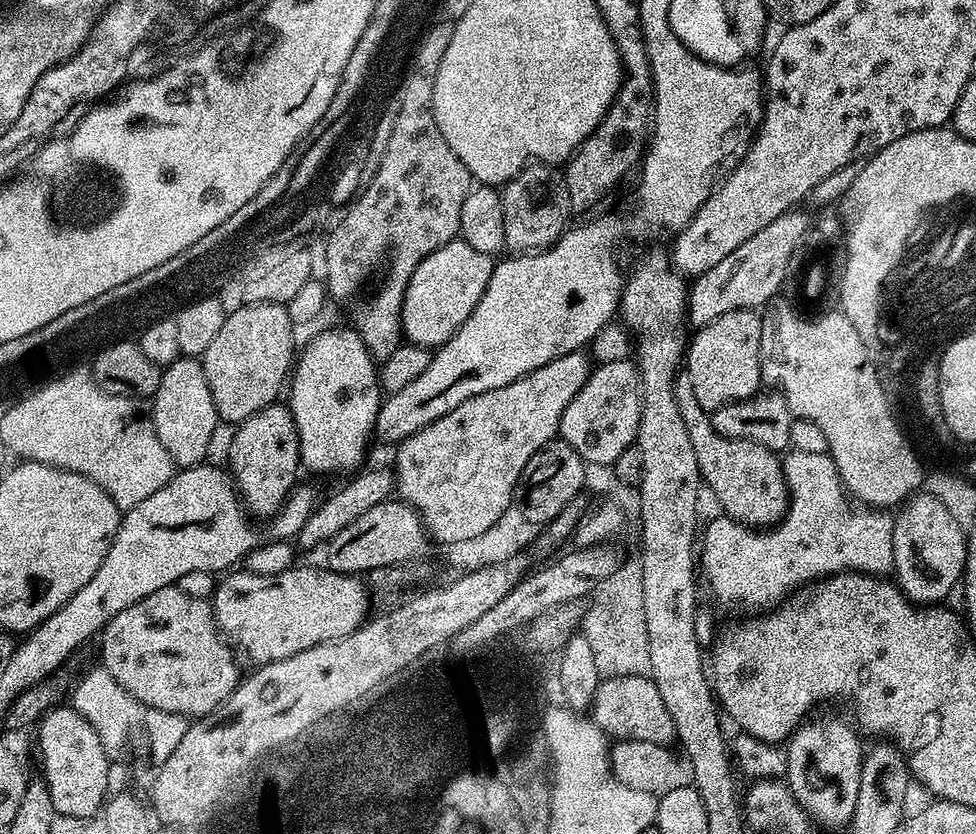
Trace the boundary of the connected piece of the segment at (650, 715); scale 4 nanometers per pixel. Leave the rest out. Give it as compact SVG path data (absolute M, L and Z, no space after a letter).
M646 677L601 679L593 695L590 719L604 731L606 737L615 738L617 741L641 740L668 746L676 740L676 730L662 702L662 694L658 694L656 683Z

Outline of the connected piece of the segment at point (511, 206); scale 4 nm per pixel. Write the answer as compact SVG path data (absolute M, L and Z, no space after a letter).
M539 162L529 164L513 180L503 185L502 195L506 226L504 247L512 254L543 252L555 244L569 223L568 212L573 211L563 171Z

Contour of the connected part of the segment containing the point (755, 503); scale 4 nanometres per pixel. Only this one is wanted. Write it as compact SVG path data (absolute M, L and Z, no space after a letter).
M686 374L676 377L674 402L678 402L678 414L682 414L682 422L686 422L686 434L690 434L690 446L694 446L694 458L698 458L700 479L724 507L721 508L723 515L757 530L779 524L788 513L788 483L781 457L773 449L753 440L718 434L711 415L698 402L694 385Z

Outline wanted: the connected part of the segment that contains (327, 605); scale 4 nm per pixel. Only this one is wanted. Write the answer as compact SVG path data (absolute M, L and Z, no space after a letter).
M294 566L277 576L259 576L247 570L236 571L240 570L229 571L223 577L225 580L221 579L217 583L210 603L212 613L216 616L217 629L233 645L240 644L239 651L244 651L253 660L253 665L259 666L268 664L271 660L290 658L302 650L310 650L331 640L341 640L346 634L358 630L361 624L369 619L370 592L359 575L309 566Z

